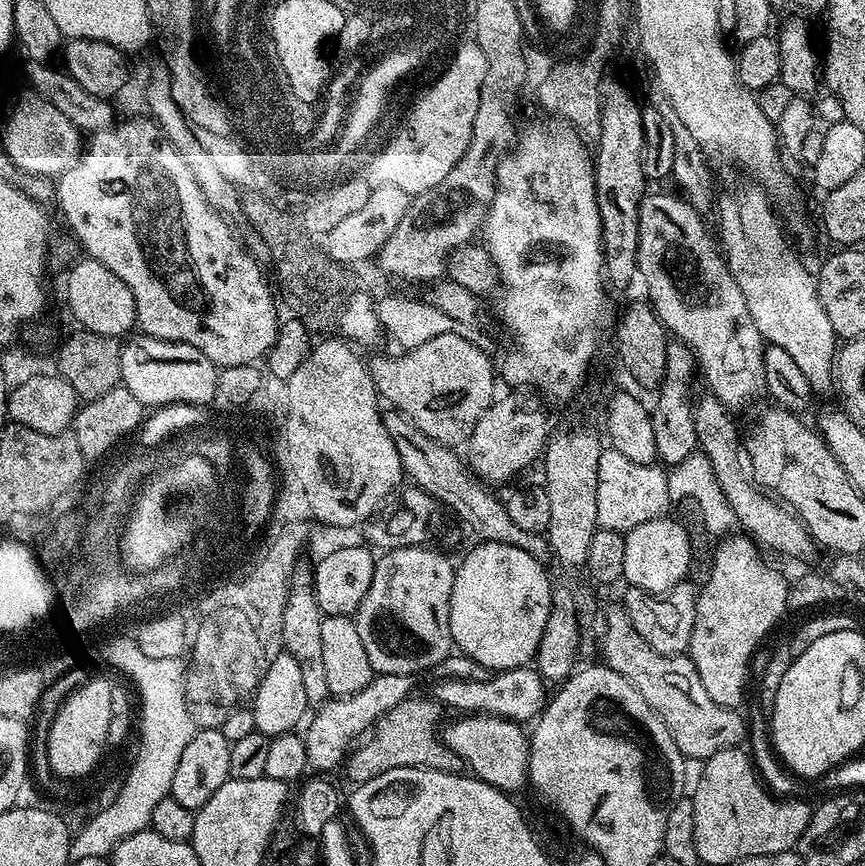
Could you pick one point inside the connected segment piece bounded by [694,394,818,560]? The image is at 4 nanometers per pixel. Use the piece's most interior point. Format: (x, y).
(766, 519)

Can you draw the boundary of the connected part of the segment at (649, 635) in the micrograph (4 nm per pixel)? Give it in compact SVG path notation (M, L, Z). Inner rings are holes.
M682 579L665 592L647 592L631 586L625 589L622 607L630 618L630 626L634 626L634 630L638 630L638 634L642 634L642 638L646 638L646 642L650 642L650 646L662 654L679 656L687 653L690 634L694 630L698 595L693 581Z

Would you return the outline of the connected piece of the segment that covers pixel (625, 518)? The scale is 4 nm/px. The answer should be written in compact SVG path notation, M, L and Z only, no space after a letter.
M611 448L603 449L602 454L600 456L600 460L598 462L598 480L597 480L597 520L598 526L604 529L612 529L615 532L627 532L632 529L634 526L641 525L642 522L650 521L657 519L663 512L661 512L666 506L667 508L671 505L671 501L669 498L669 486L668 486L668 478L667 473L657 465L649 465L636 463L630 460L630 458L623 457L622 454L617 451L612 450Z

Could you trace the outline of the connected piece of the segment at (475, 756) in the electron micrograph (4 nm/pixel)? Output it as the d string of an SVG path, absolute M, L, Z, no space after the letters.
M464 714L445 727L442 739L445 745L468 763L467 771L477 780L485 780L493 784L502 792L516 794L523 784L529 783L528 779L528 745L530 736L523 732L521 725L515 720L504 720L500 716L487 714Z

